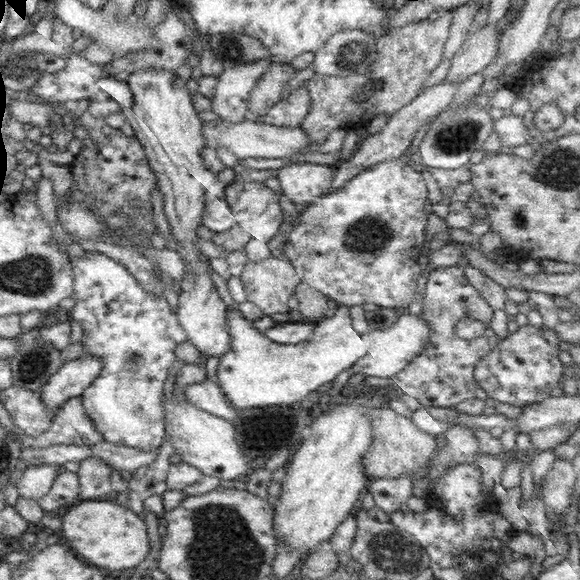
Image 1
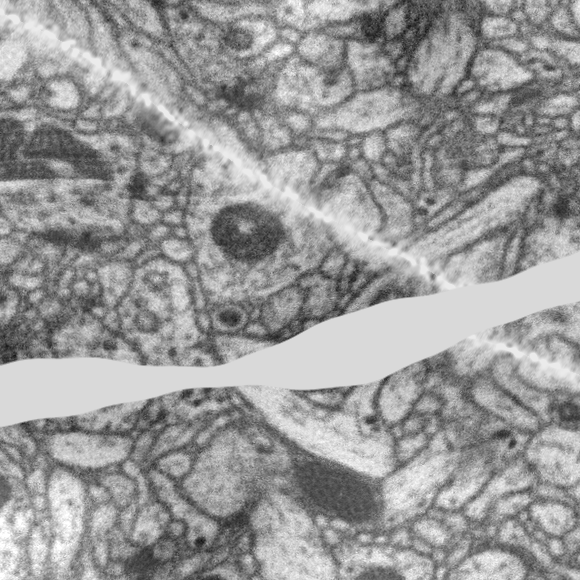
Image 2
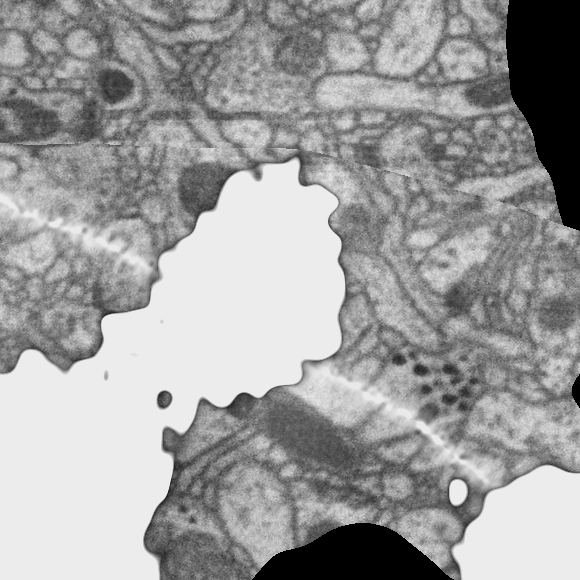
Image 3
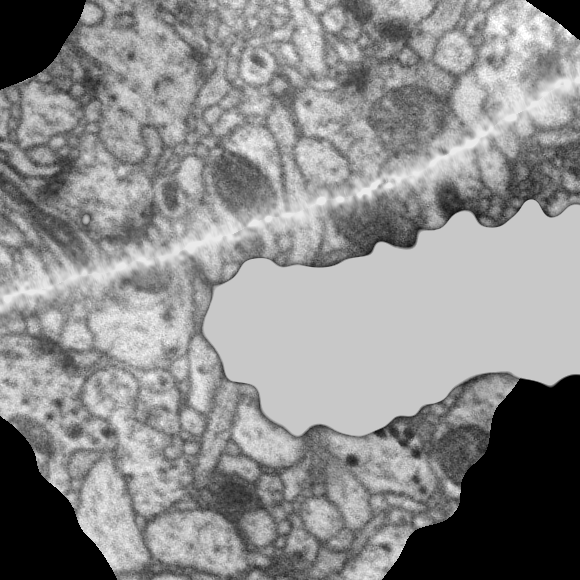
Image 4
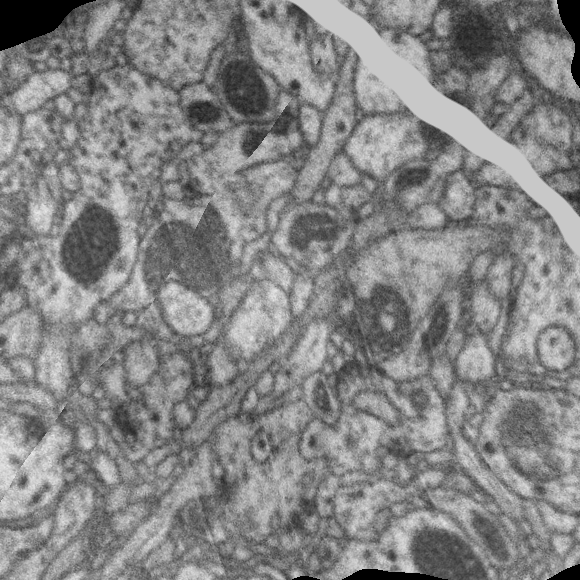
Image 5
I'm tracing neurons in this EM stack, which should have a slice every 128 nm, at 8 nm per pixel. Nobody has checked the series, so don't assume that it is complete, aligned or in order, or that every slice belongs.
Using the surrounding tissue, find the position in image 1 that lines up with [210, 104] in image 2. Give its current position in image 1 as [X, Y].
[387, 117]

